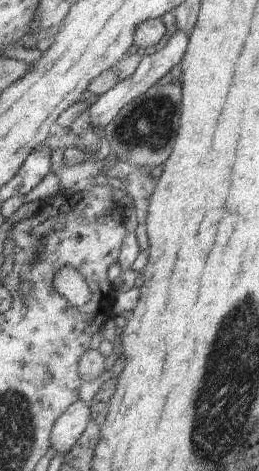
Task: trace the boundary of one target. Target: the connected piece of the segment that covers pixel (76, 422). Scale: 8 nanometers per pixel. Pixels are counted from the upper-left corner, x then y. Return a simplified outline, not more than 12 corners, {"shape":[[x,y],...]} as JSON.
{"shape":[[74,402],[56,422],[51,446],[70,452],[89,427],[90,402]]}

